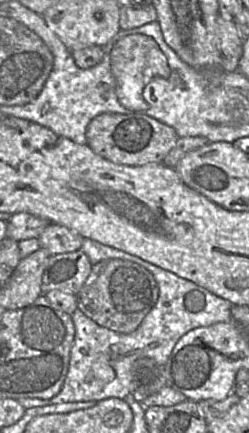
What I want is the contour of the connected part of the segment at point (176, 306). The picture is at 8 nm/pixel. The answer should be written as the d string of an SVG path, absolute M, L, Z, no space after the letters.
M83 239L81 250L88 256L92 265L106 259L121 259L145 268L158 284L158 300L139 327L128 334L102 327L77 309L71 314L75 338L71 348L68 373L62 389L51 399L17 399L26 409L68 402L102 401L108 398L125 399L132 392L132 366L136 360L151 358L159 365L165 365L176 343L187 332L231 321L233 304L230 301L170 271L92 239Z

